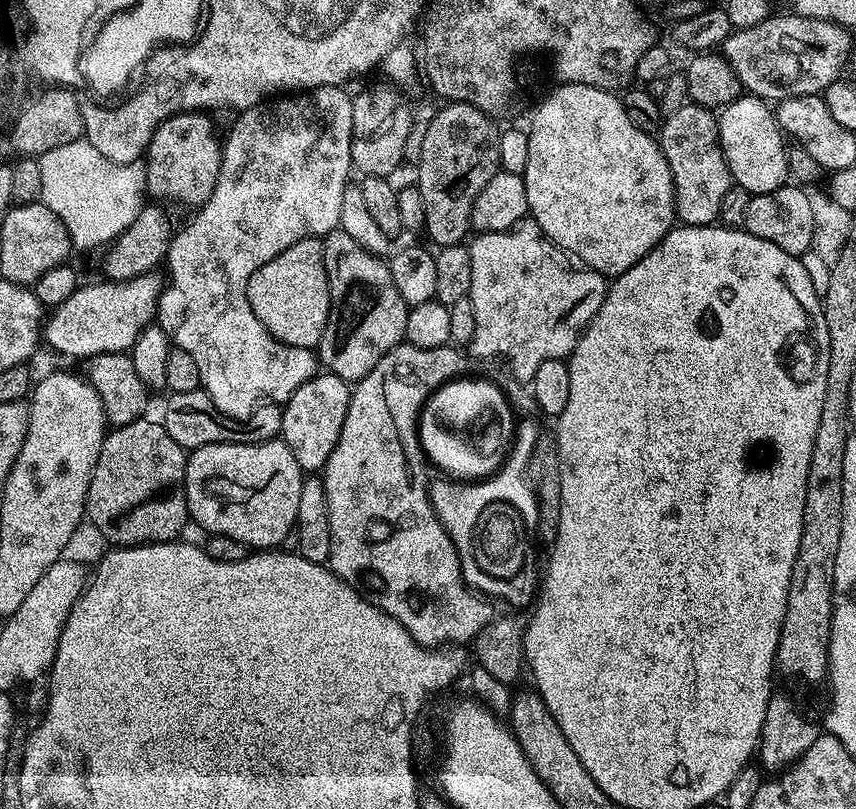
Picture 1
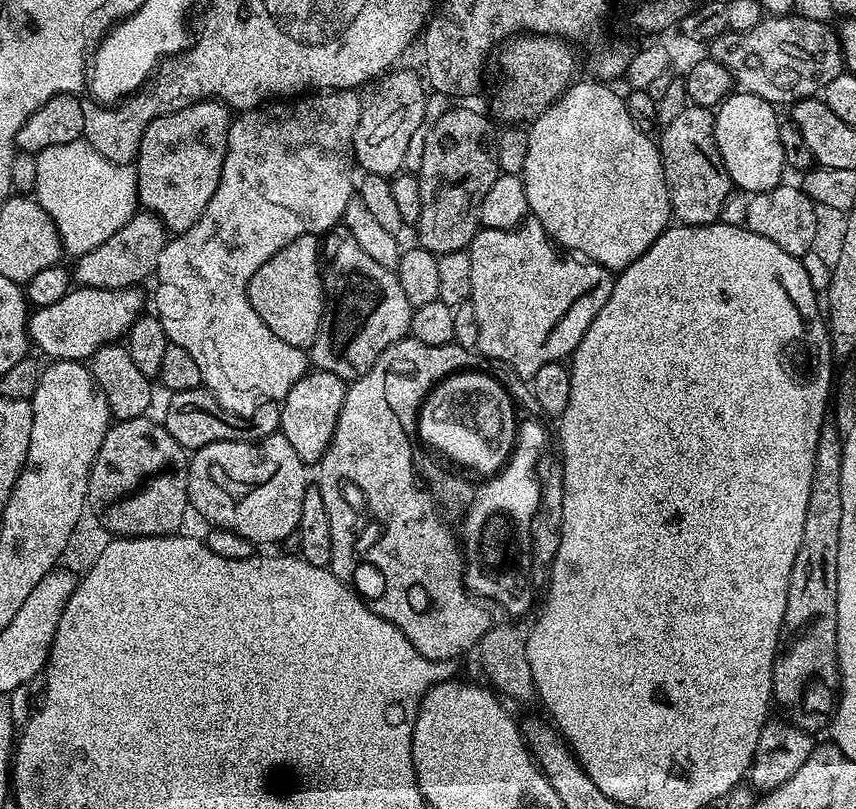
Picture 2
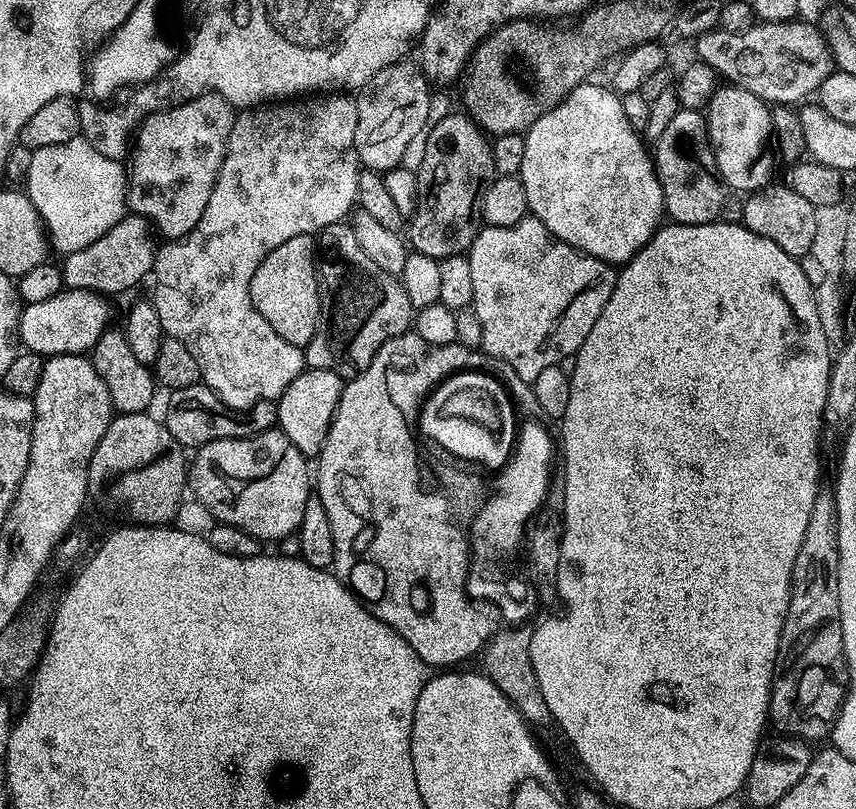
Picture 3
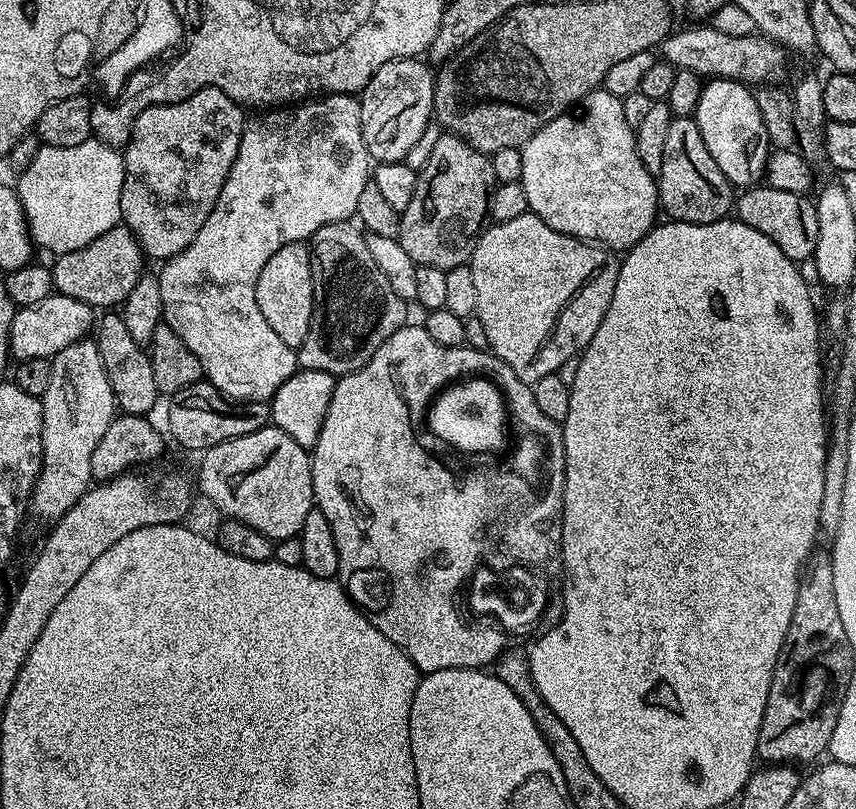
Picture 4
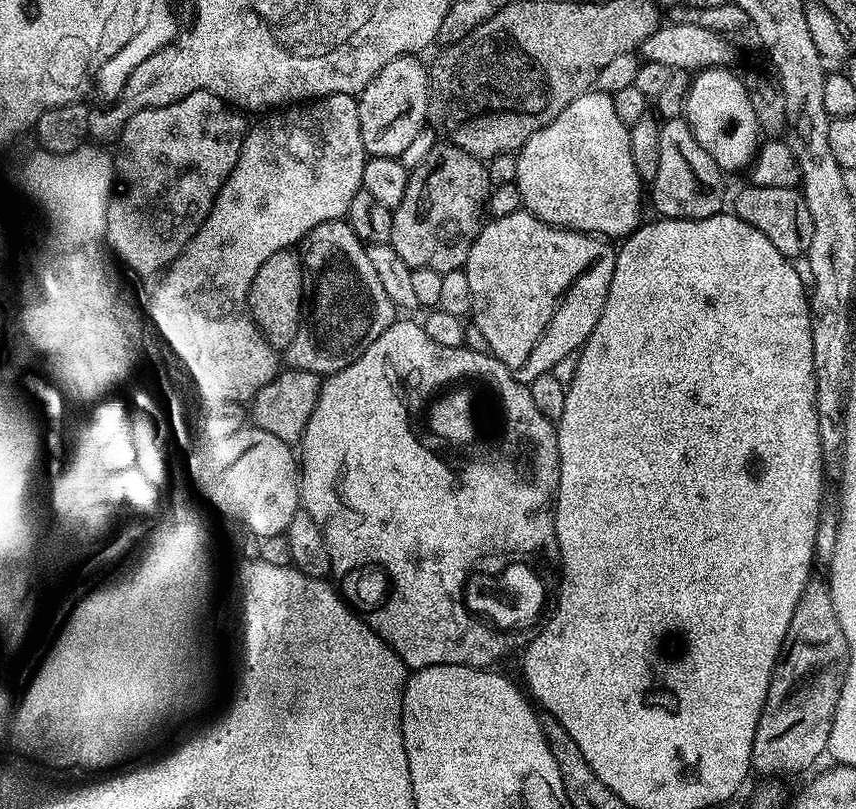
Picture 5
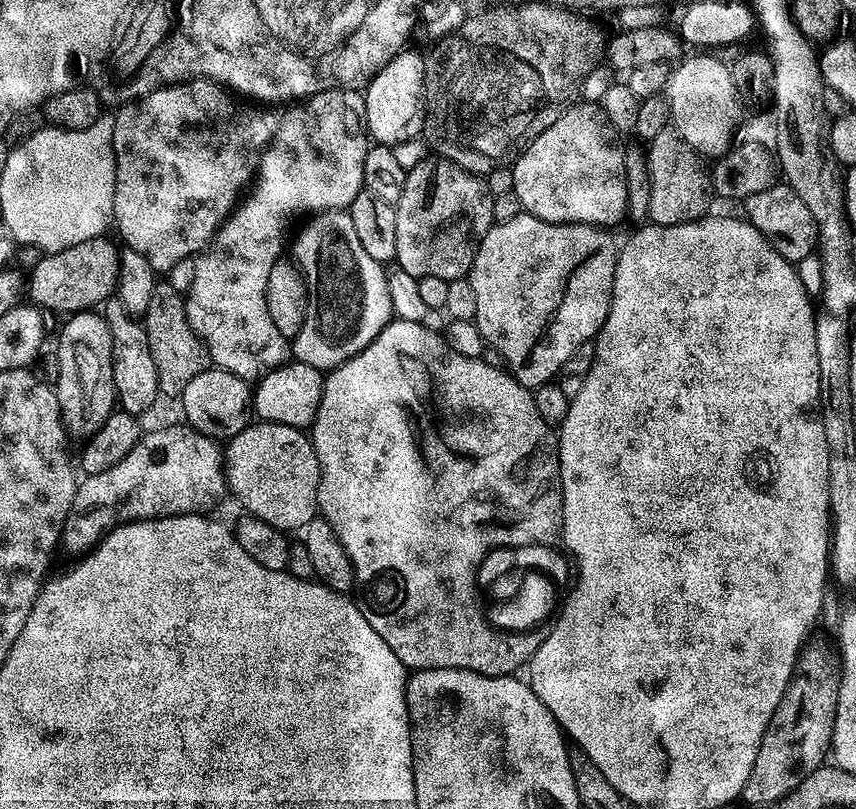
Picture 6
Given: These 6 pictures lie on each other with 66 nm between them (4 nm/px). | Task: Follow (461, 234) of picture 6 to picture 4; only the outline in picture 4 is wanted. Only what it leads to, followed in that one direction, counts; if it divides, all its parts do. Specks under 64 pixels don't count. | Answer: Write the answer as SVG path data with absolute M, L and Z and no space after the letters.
M441 134L438 142L434 142L434 150L430 150L430 158L426 158L423 168L419 169L410 204L400 213L398 239L402 250L410 254L417 266L425 264L447 270L459 264L468 264L472 259L473 247L486 224L488 198L493 187L494 170L491 159L470 146L464 136Z

